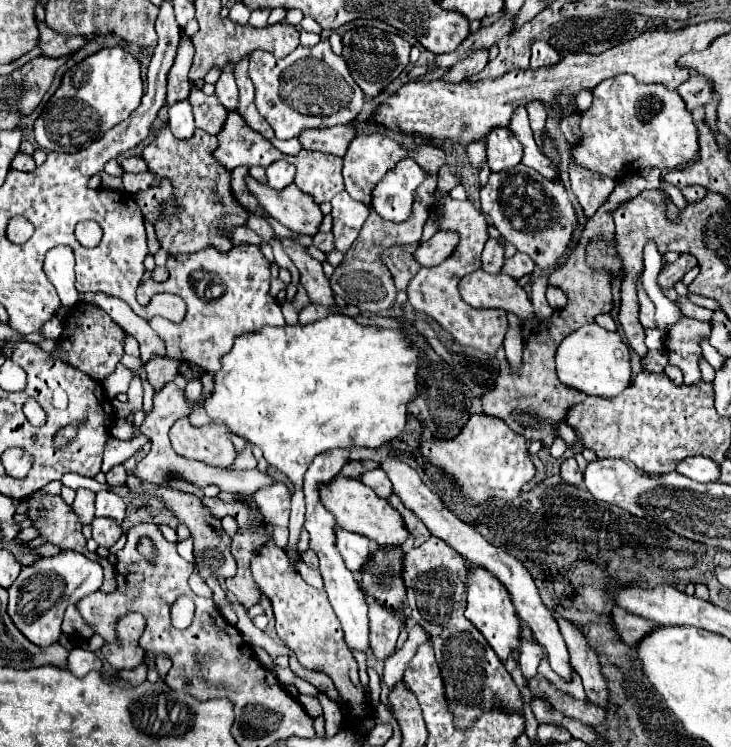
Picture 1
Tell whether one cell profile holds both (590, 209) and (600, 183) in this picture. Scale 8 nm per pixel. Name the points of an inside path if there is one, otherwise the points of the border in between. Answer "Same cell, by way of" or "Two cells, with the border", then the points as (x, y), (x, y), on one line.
Same cell, by way of (598, 196)

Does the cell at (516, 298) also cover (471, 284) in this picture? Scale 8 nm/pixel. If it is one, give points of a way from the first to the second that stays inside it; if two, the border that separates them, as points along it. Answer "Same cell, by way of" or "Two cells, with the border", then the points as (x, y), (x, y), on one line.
Same cell, by way of (505, 297)

